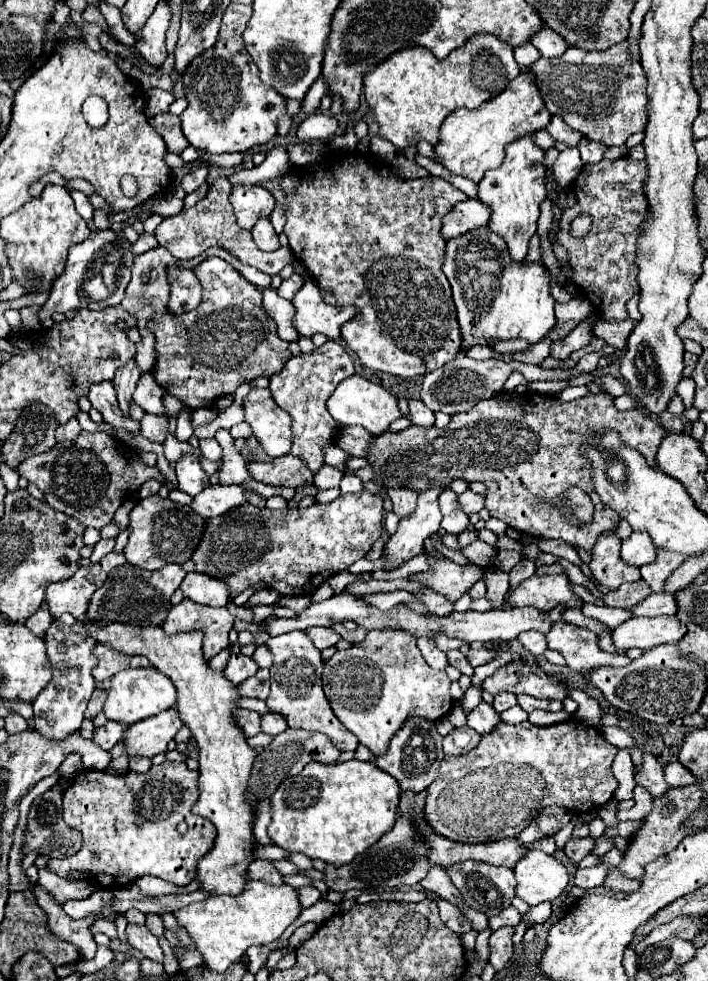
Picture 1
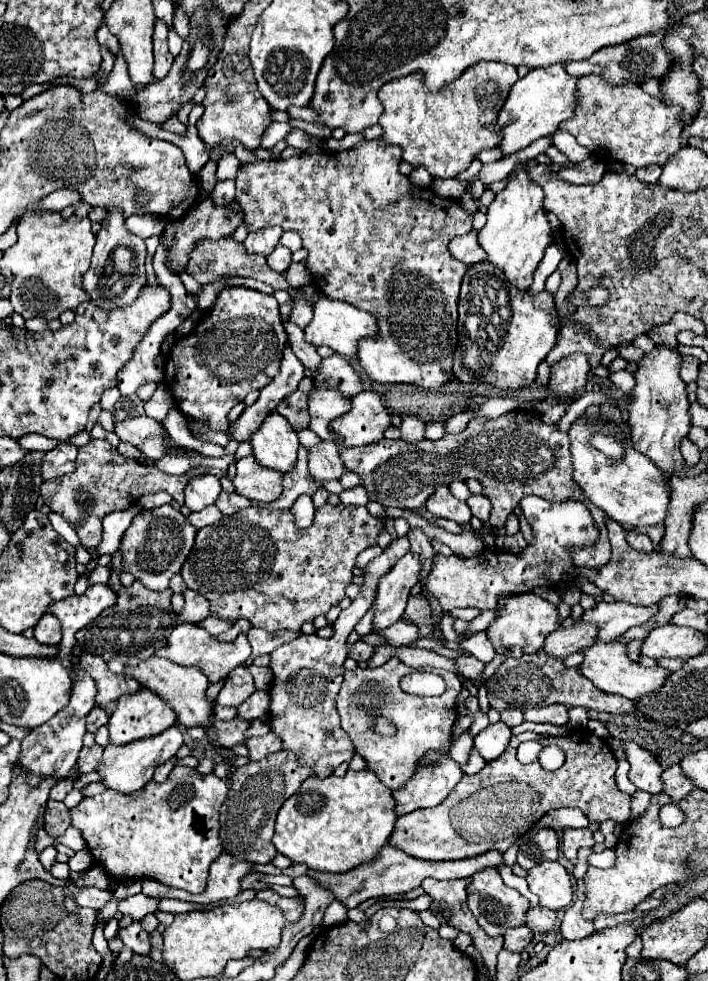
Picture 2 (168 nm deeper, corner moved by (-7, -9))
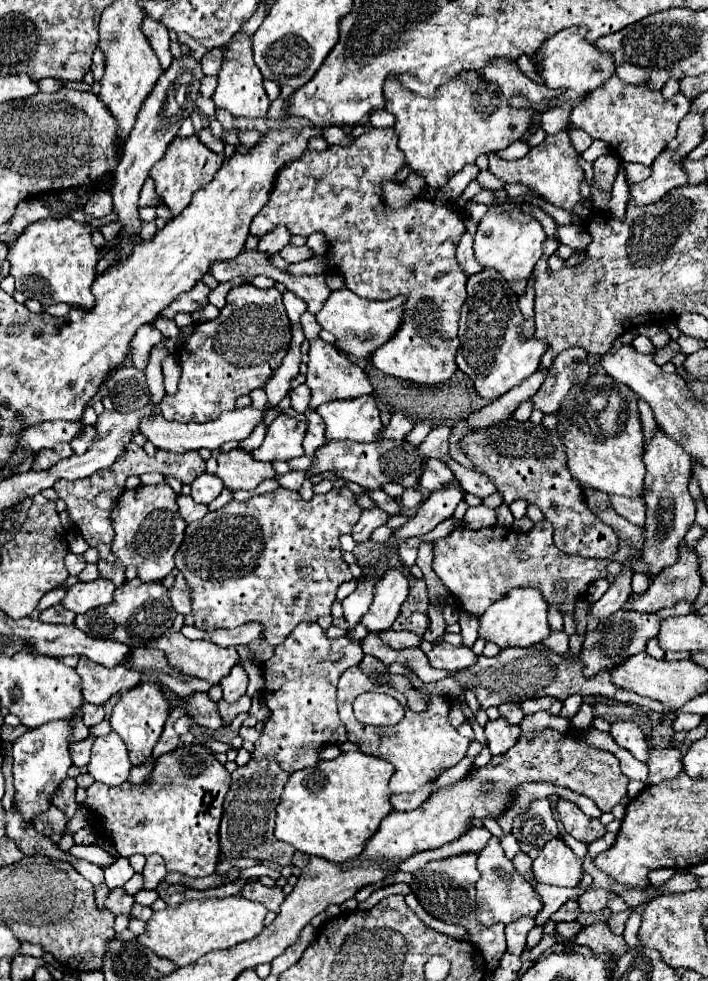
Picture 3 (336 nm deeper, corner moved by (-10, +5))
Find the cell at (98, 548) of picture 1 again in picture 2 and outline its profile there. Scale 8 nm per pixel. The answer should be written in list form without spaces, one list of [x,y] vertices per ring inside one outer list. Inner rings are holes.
[[[95,566],[95,570],[89,574],[89,584],[107,584],[109,574],[109,566]]]

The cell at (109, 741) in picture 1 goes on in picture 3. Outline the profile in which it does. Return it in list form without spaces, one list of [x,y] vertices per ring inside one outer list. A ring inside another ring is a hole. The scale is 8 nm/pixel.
[[[88,736],[86,740],[82,742],[76,742],[76,744],[70,744],[70,758],[72,758],[72,764],[82,768],[90,762],[90,748],[94,744],[94,738]]]

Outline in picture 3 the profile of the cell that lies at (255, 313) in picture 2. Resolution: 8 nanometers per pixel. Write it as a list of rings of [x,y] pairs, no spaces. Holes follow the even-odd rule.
[[[252,284],[232,288],[220,316],[198,324],[196,332],[186,338],[178,356],[182,364],[178,392],[166,398],[168,406],[160,406],[162,416],[184,424],[202,424],[216,420],[224,410],[234,410],[238,396],[264,388],[286,356],[290,340],[290,322],[276,288],[260,290]]]

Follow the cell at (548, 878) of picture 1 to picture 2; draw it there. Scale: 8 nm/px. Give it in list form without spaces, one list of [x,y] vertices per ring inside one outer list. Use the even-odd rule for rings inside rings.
[[[543,862],[527,874],[529,890],[539,896],[539,906],[561,910],[573,902],[573,886],[567,870],[559,862]]]

